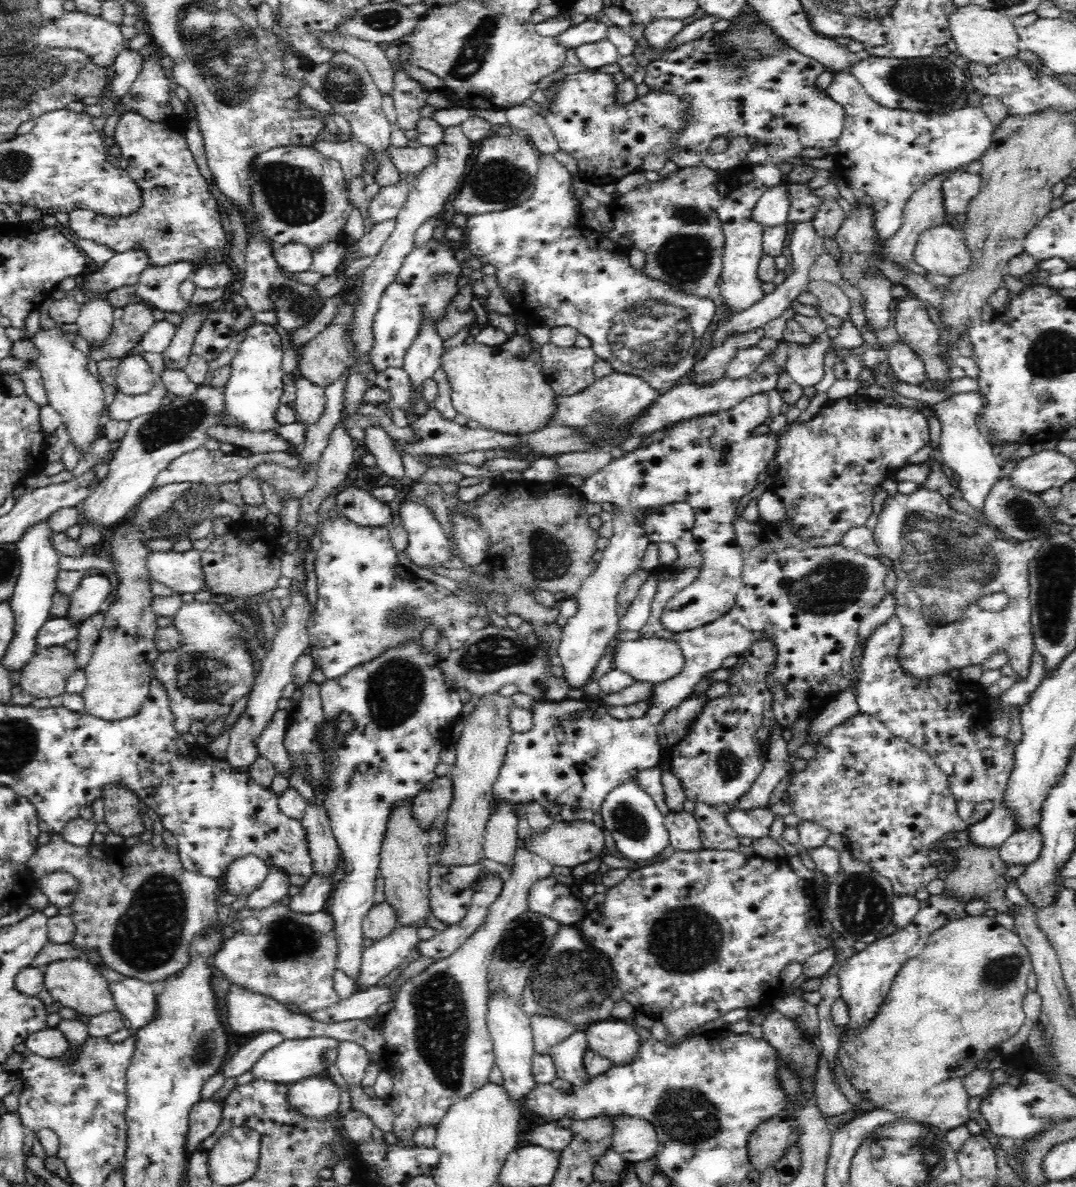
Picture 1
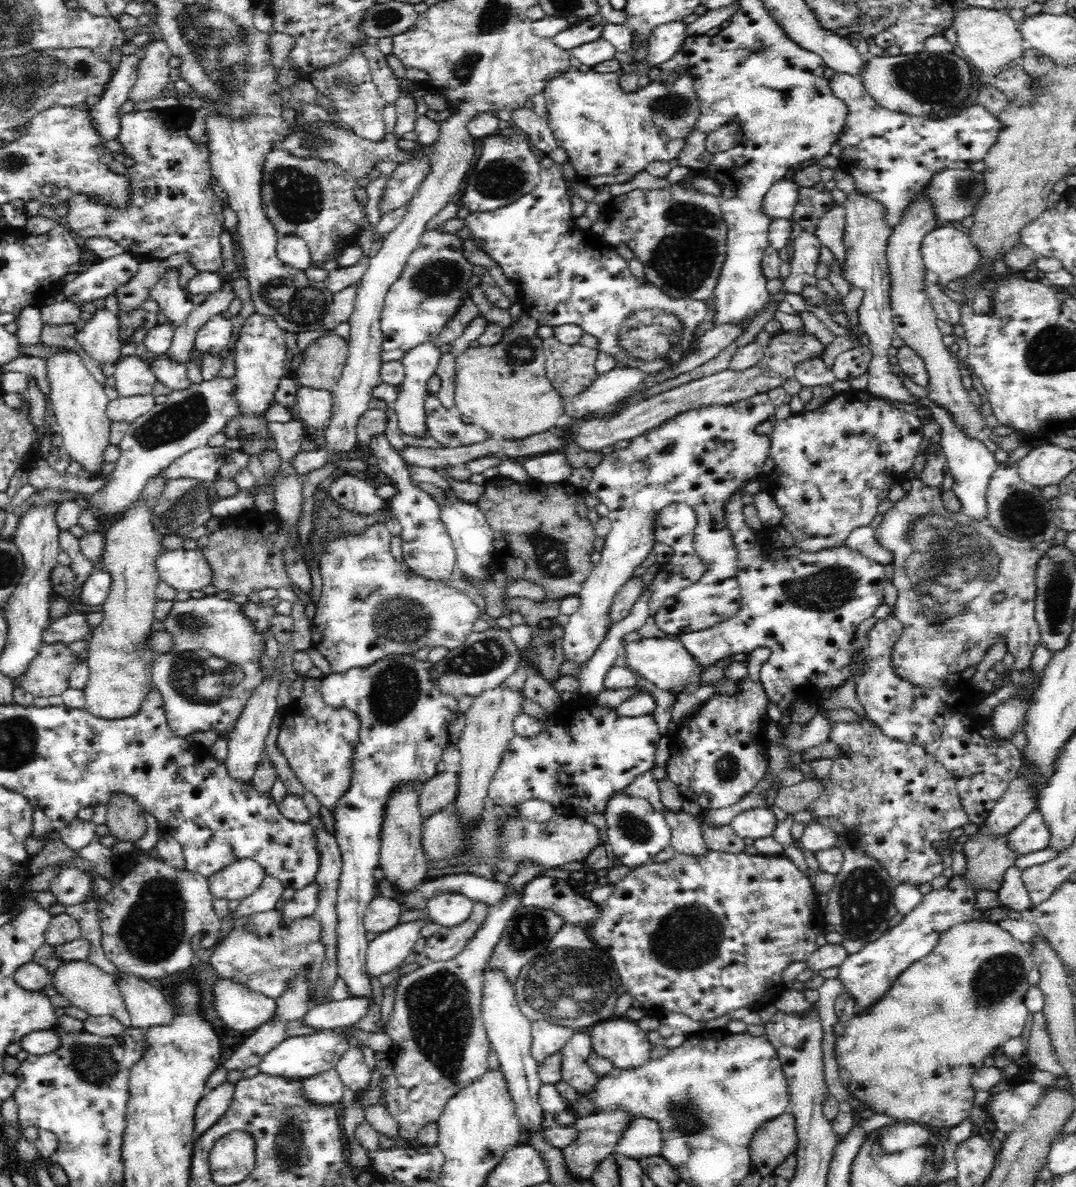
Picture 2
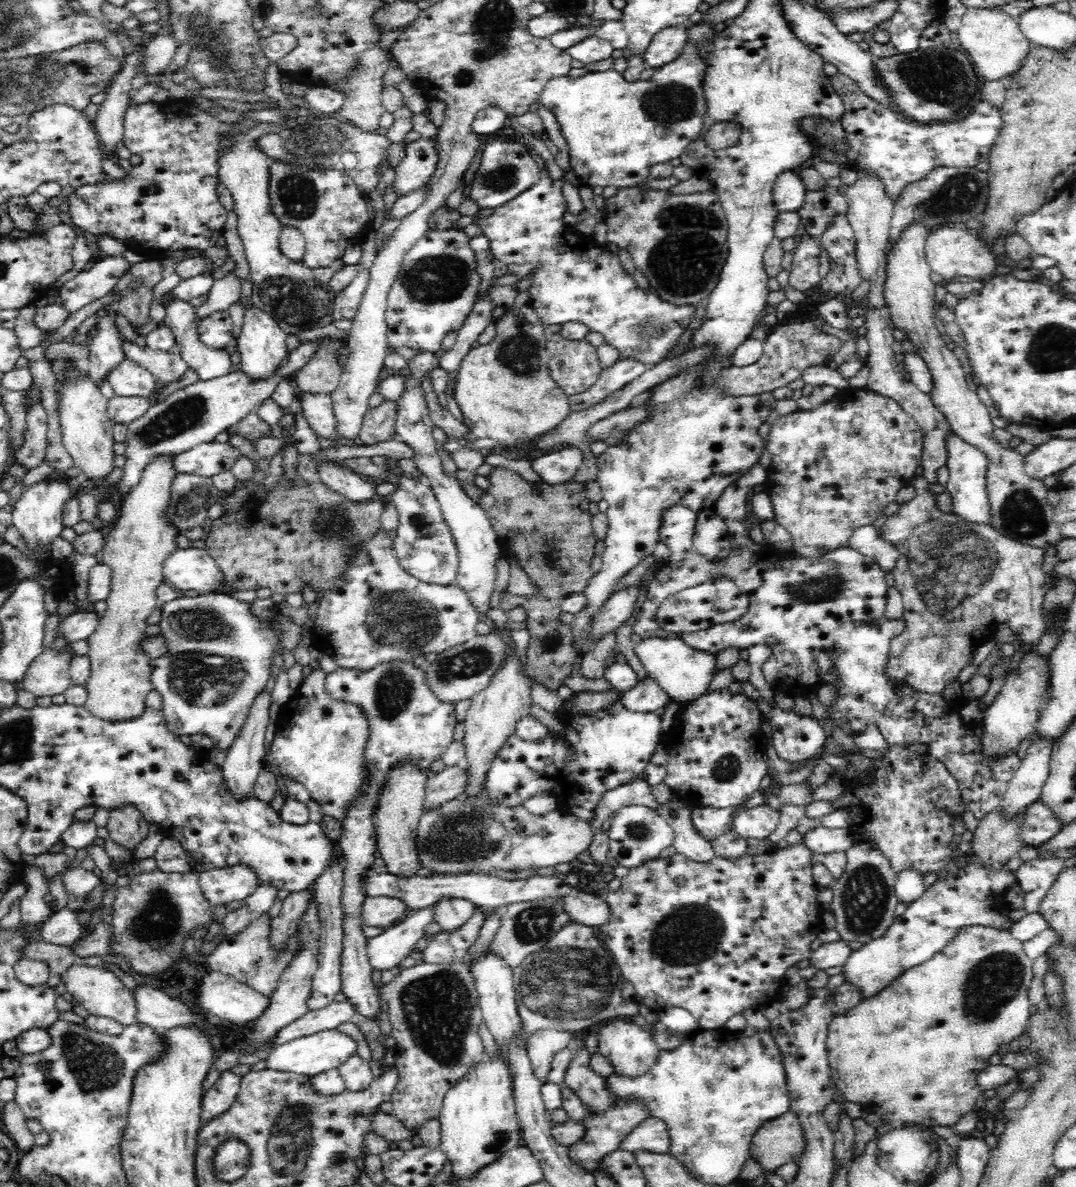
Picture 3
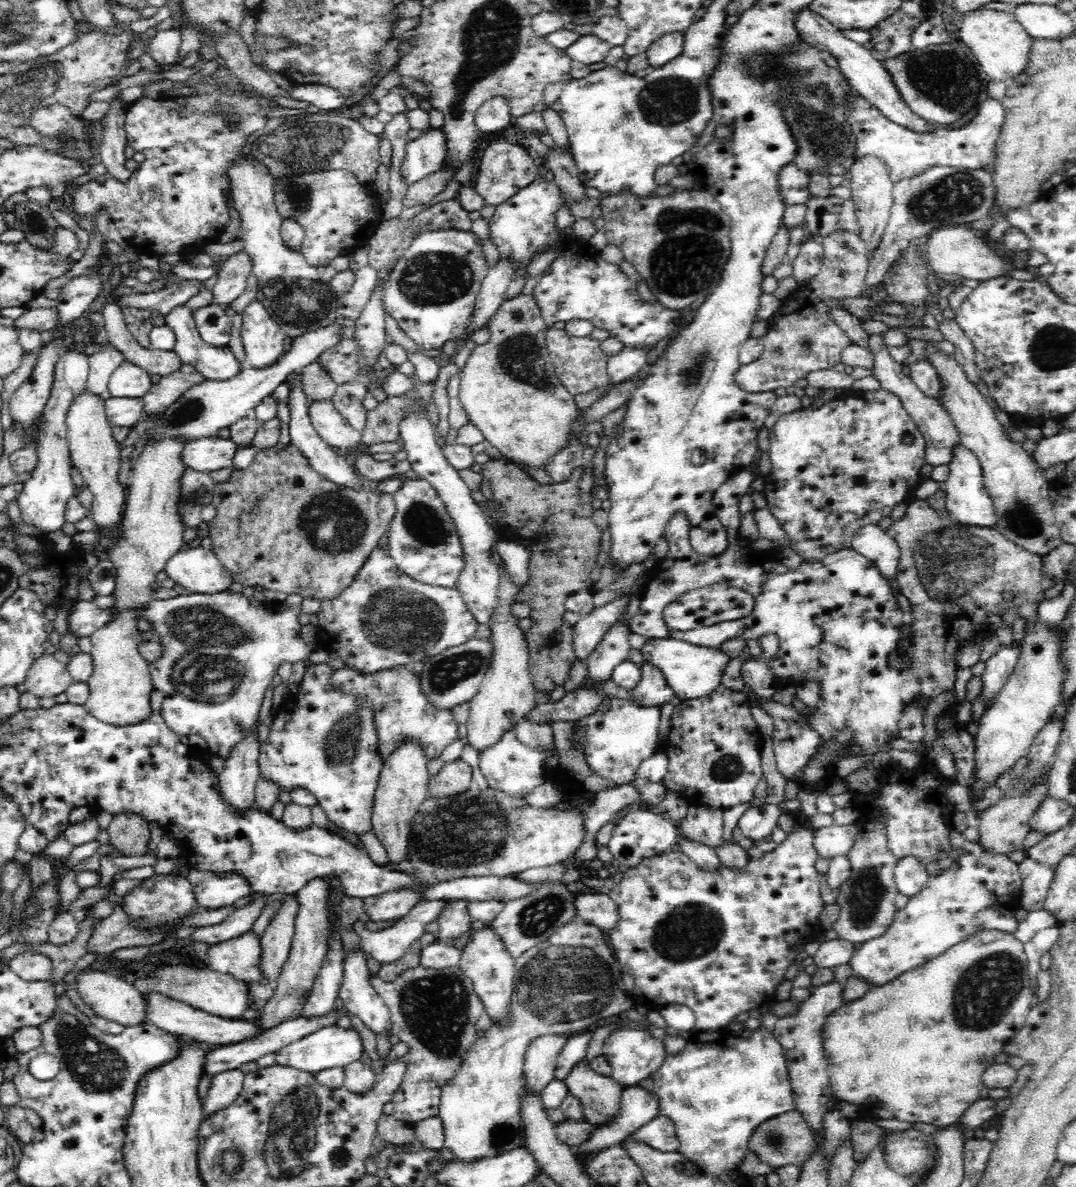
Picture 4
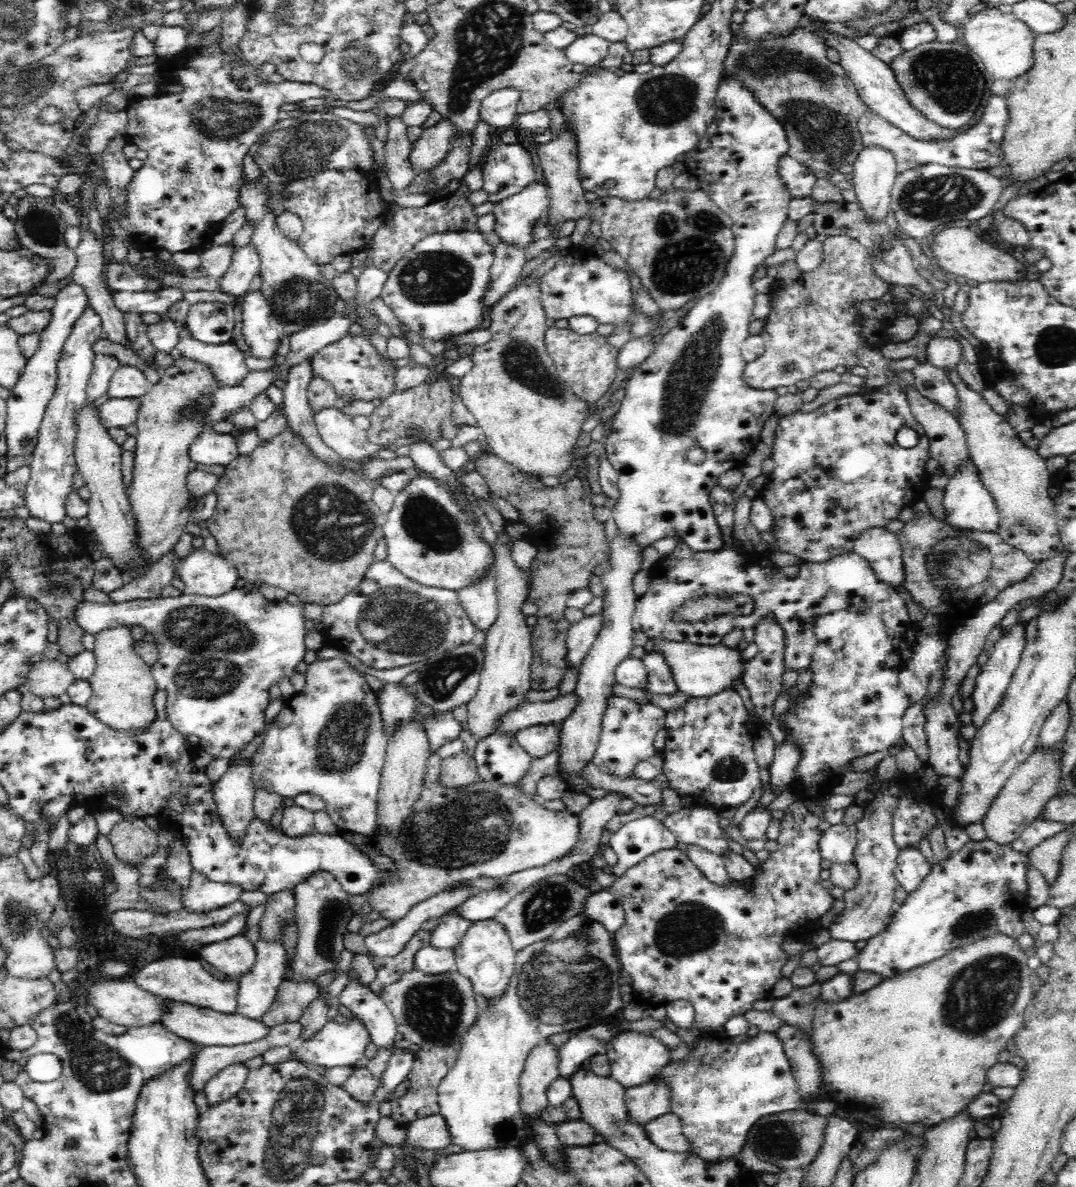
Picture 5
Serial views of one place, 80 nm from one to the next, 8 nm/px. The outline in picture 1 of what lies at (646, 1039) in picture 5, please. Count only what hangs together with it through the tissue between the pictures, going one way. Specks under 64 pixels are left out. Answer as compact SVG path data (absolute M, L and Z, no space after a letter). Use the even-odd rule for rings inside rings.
M608 1019L583 1027L589 1050L609 1059L613 1066L632 1062L638 1054L643 1038L638 1035L631 1020Z

